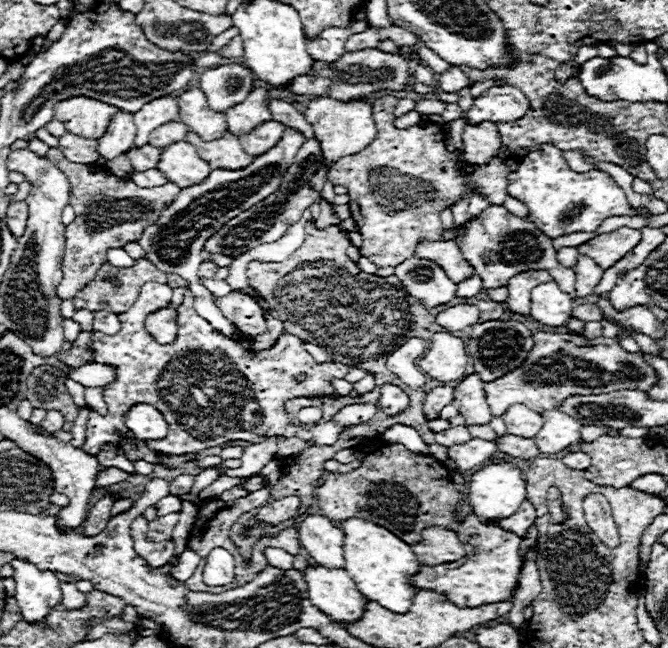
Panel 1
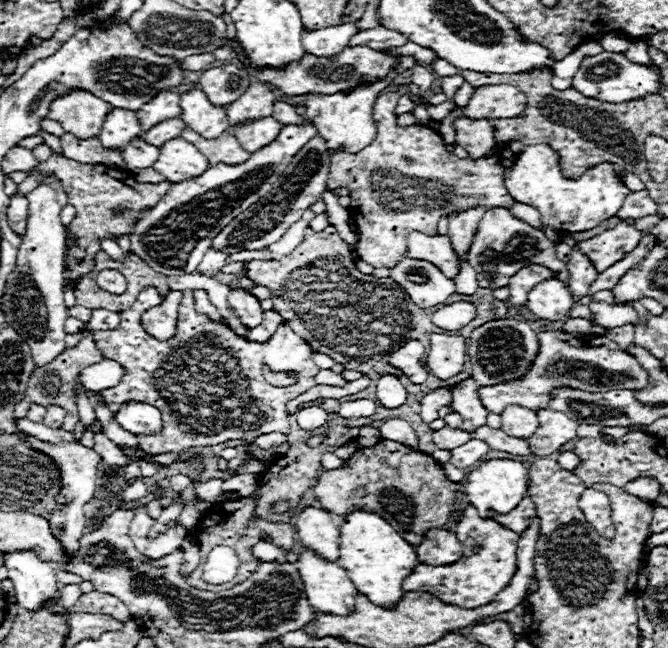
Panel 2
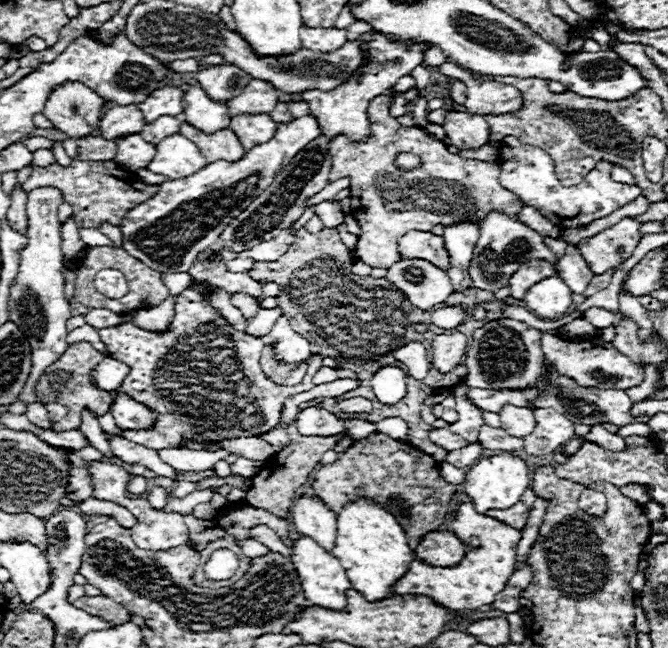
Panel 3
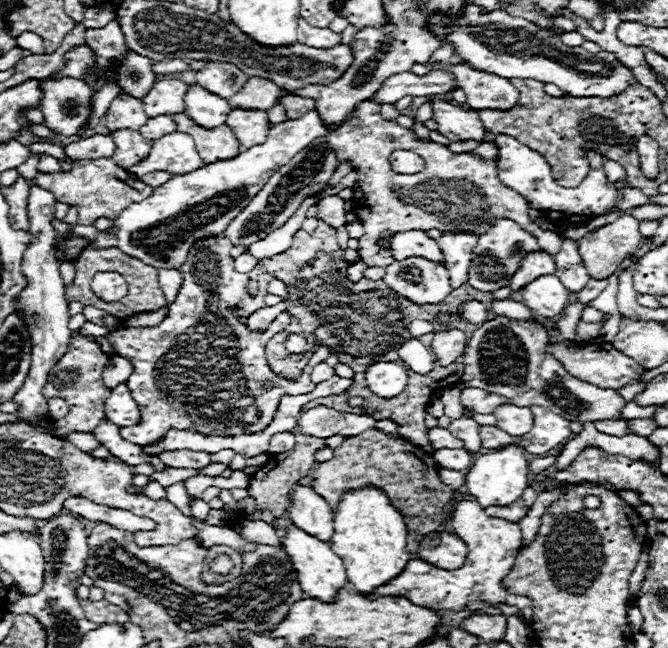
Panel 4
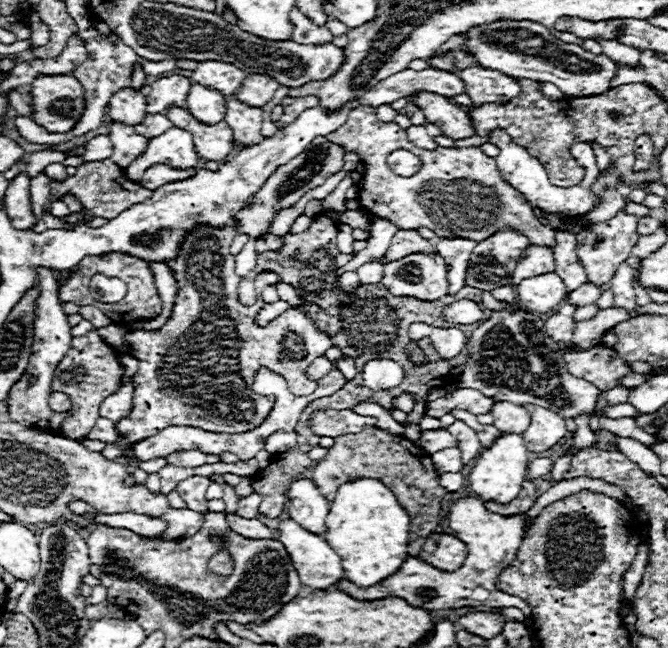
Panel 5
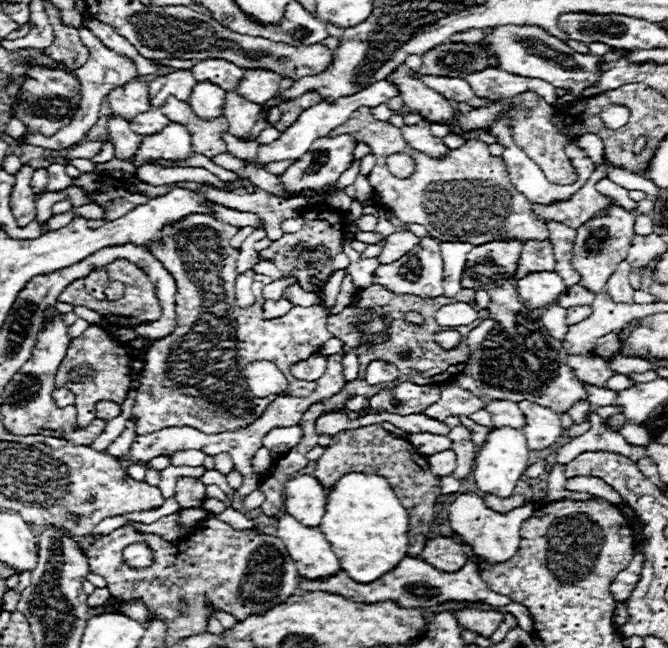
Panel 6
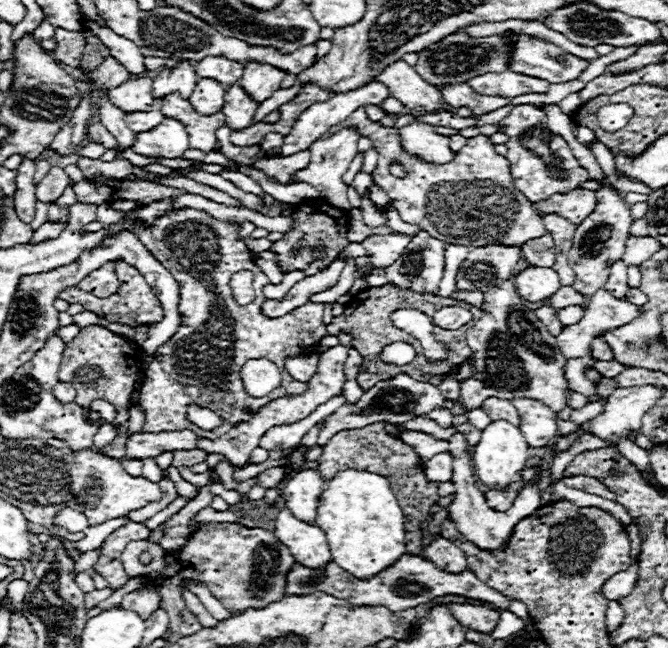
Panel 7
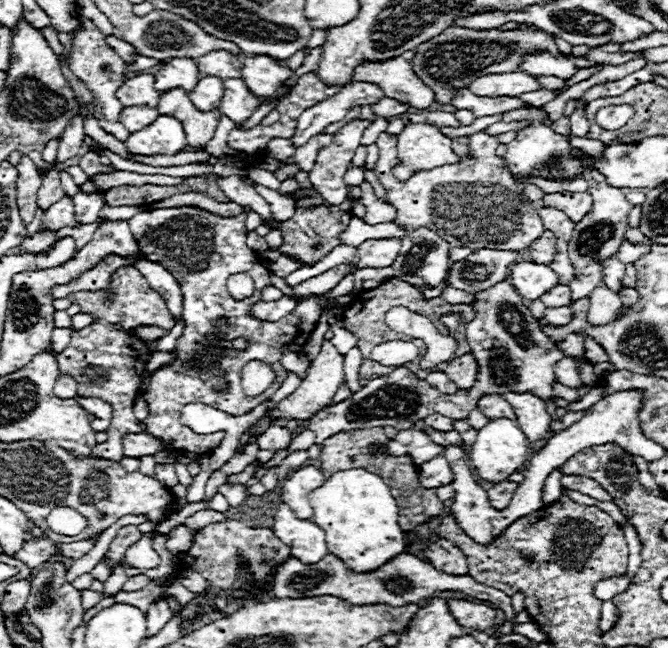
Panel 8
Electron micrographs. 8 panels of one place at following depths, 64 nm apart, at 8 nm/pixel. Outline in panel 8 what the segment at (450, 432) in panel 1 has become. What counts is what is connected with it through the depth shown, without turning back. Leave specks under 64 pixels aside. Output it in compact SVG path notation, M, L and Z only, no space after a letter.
M400 430L396 434L396 438L390 442L388 446L390 454L406 454L410 452L416 464L428 462L430 458L436 458L438 454L444 452L444 446L438 446L430 440L428 434L420 432L420 430Z

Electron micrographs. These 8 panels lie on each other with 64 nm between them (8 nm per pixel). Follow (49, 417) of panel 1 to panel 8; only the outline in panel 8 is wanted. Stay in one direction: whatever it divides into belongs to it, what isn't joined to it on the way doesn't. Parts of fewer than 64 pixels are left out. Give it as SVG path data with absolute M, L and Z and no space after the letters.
M60 376L56 386L54 386L54 394L58 394L58 398L74 398L76 396L76 382L74 382L74 378Z

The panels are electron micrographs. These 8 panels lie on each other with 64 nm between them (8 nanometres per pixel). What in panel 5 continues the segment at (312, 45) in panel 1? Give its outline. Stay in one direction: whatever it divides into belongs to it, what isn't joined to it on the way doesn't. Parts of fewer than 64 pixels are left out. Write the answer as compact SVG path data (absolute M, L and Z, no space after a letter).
M292 8L290 12L290 20L294 24L294 34L292 40L294 42L302 42L302 44L318 44L318 42L332 42L334 36L326 26L316 26L312 24L298 8Z

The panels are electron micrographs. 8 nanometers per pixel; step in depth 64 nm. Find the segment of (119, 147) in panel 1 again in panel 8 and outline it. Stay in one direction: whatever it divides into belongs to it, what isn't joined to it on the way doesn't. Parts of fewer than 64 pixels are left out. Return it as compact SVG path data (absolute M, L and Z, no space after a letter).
M140 74L124 80L124 84L118 88L122 106L158 106L160 94L154 90L154 82L156 80L152 74Z

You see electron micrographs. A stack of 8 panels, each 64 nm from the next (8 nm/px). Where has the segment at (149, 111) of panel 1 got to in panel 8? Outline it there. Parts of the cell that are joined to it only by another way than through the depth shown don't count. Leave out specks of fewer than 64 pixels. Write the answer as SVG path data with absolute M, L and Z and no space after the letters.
M174 58L166 62L158 74L156 74L156 84L154 88L158 92L166 92L172 88L182 88L186 92L192 92L192 88L198 84L198 66L192 58Z

